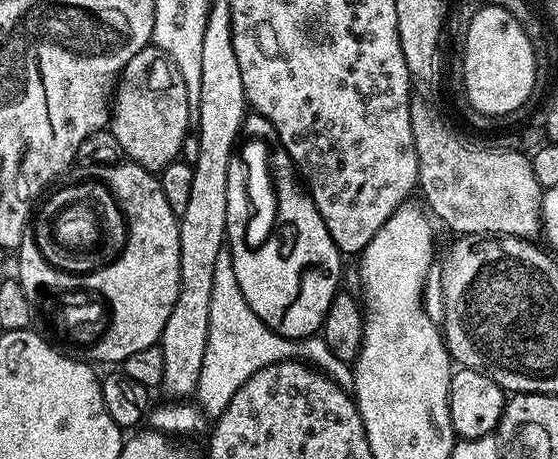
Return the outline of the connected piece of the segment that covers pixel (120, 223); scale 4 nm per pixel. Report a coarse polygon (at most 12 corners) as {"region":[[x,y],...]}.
{"region":[[70,181],[33,216],[53,267],[96,271],[126,250],[106,184]]}

